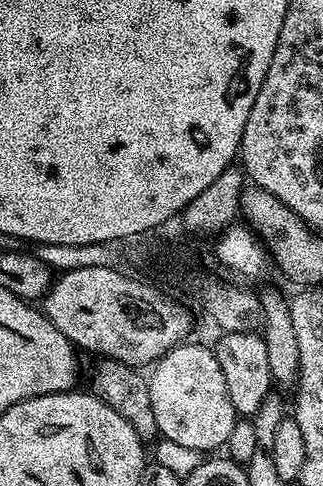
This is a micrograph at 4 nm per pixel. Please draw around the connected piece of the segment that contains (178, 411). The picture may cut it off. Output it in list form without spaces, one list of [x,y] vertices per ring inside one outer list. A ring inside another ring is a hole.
[[[183,341],[153,364],[149,372],[152,414],[156,417],[158,435],[168,441],[176,441],[188,449],[214,453],[225,448],[232,434],[232,425],[240,416],[228,397],[224,386],[224,373],[220,373],[220,361],[213,350],[202,343]]]

